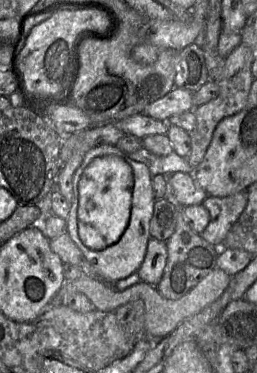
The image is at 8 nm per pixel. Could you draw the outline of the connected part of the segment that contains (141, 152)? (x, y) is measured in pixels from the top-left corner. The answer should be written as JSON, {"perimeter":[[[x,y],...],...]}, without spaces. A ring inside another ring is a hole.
{"perimeter":[[[143,146],[135,152],[127,154],[133,161],[145,164],[151,175],[172,175],[175,172],[189,173],[193,176],[193,169],[186,158],[180,157],[174,151],[166,156],[156,156]]]}

